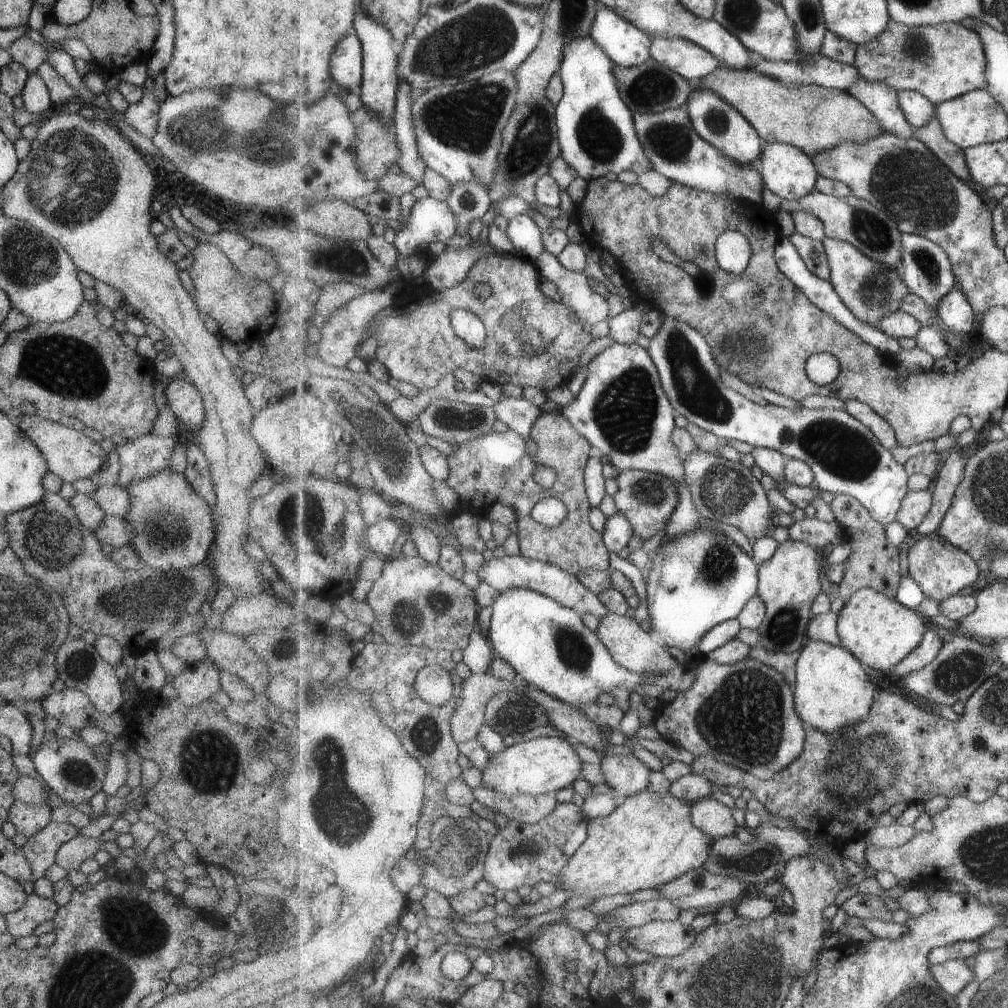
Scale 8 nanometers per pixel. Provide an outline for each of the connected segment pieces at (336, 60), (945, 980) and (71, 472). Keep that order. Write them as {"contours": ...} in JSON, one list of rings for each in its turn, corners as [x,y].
{"contours":[[[[357,32],[338,42],[332,58],[331,74],[335,82],[352,92],[359,92],[364,71],[364,48]]],[[[951,959],[930,968],[937,982],[950,995],[958,994],[970,984],[975,976],[969,963],[961,959]]],[[[21,415],[16,426],[39,449],[45,459],[47,471],[60,478],[63,483],[72,483],[79,478],[90,478],[106,460],[106,454],[99,444],[85,437],[81,431],[75,431],[57,421],[48,421],[37,415]]]]}

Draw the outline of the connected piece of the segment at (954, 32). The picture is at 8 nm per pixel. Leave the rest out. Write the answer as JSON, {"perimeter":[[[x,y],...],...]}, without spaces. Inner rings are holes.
{"perimeter":[[[891,20],[873,41],[858,46],[856,67],[868,81],[886,82],[895,90],[916,90],[936,106],[977,89],[987,89],[987,57],[981,35],[958,22],[909,26]]]}

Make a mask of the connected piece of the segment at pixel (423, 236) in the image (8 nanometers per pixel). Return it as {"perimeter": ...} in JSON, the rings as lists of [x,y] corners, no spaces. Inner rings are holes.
{"perimeter":[[[429,194],[414,203],[403,224],[397,223],[394,243],[404,257],[417,251],[421,242],[433,244],[437,240],[444,243],[458,232],[458,218],[449,203]]]}

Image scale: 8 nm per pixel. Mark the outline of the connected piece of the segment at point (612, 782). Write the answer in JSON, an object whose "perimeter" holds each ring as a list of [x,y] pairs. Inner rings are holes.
{"perimeter":[[[631,753],[603,756],[601,768],[605,777],[603,783],[614,790],[620,801],[649,786],[652,770]]]}

